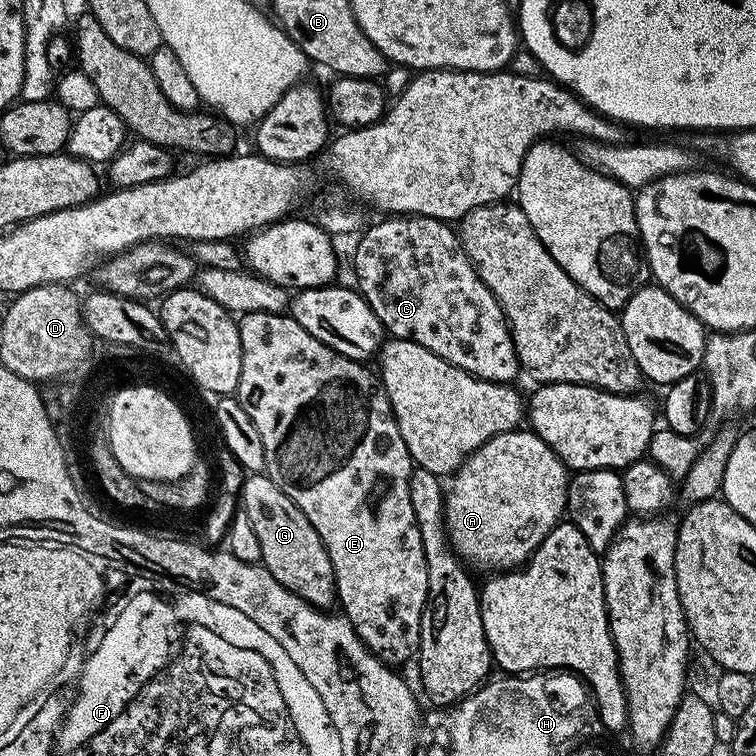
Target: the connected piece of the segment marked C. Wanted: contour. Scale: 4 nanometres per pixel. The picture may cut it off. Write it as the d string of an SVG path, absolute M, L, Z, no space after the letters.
M395 214L371 224L363 229L361 240L356 244L356 257L352 260L356 267L354 284L380 319L385 333L397 340L416 342L478 379L511 385L515 376L521 375L522 369L508 321L494 294L476 272L472 259L464 253L457 229L451 223L429 216Z

